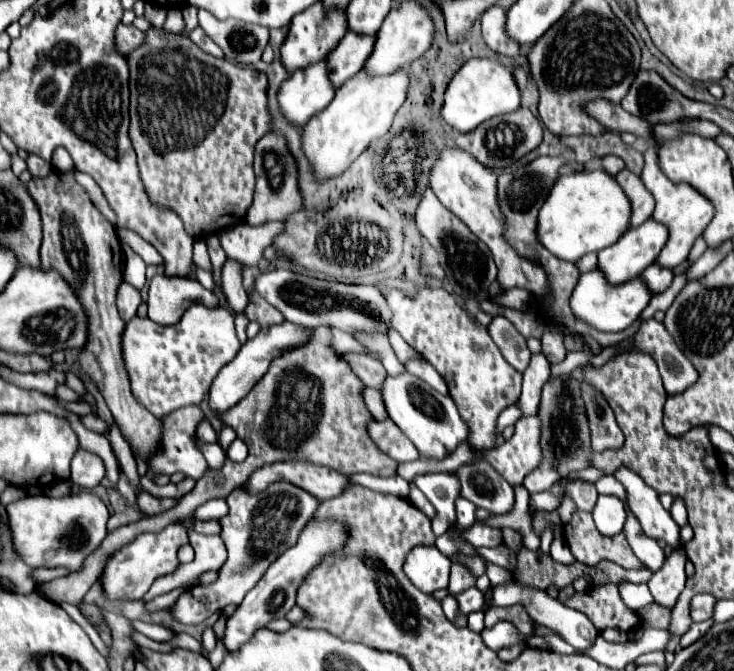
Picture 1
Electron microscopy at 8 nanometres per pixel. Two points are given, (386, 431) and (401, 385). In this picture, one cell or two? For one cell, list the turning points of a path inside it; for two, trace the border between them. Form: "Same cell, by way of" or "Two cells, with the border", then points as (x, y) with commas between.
Two cells, with the border (383, 401), (389, 417), (415, 444), (420, 458)

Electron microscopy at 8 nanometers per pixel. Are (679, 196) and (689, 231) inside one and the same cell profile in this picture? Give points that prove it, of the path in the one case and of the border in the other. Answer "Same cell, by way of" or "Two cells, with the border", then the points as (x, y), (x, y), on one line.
Same cell, by way of (686, 211)

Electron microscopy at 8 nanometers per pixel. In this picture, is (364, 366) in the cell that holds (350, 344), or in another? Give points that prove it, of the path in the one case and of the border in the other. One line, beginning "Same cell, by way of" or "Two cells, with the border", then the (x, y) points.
Two cells, with the border (344, 355), (348, 352), (353, 352), (358, 353), (360, 355), (368, 355), (373, 359), (376, 359), (376, 361), (380, 361)

